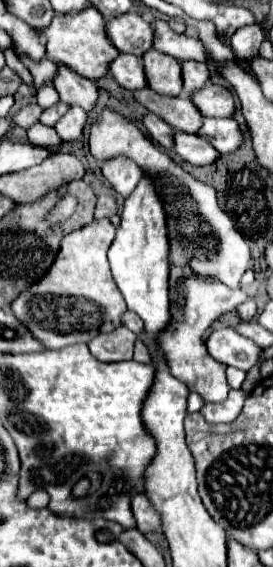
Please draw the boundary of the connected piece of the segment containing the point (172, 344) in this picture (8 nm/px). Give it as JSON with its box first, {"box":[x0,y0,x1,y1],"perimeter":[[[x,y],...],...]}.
{"box":[156,265,248,403],"perimeter":[[[190,265],[186,267],[170,267],[170,321],[164,331],[158,333],[156,343],[170,367],[170,373],[178,377],[186,387],[204,397],[206,403],[220,403],[228,397],[228,381],[226,381],[226,365],[218,363],[210,357],[206,349],[206,331],[212,327],[216,319],[234,311],[240,303],[248,299],[242,289],[230,289],[224,283],[216,281],[214,277],[202,277],[192,271]]]}

